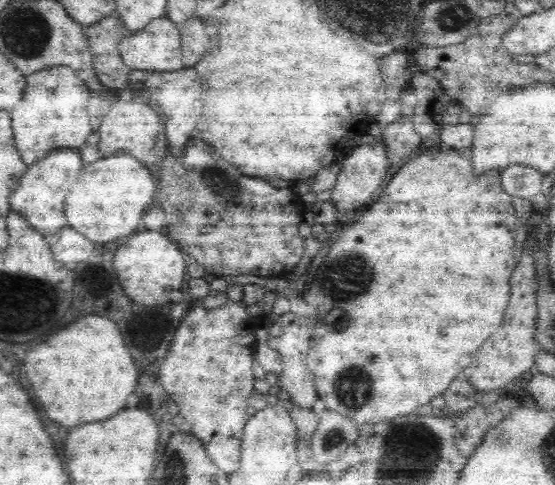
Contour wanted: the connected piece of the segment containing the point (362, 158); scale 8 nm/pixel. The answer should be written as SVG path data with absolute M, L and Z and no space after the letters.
M378 138L370 146L357 146L352 152L348 152L348 156L344 160L343 166L337 175L337 180L332 188L332 196L330 202L338 209L338 212L346 213L351 211L360 212L364 206L368 206L372 196L375 196L380 188L380 184L384 182L388 169L390 169L389 156L383 142Z

